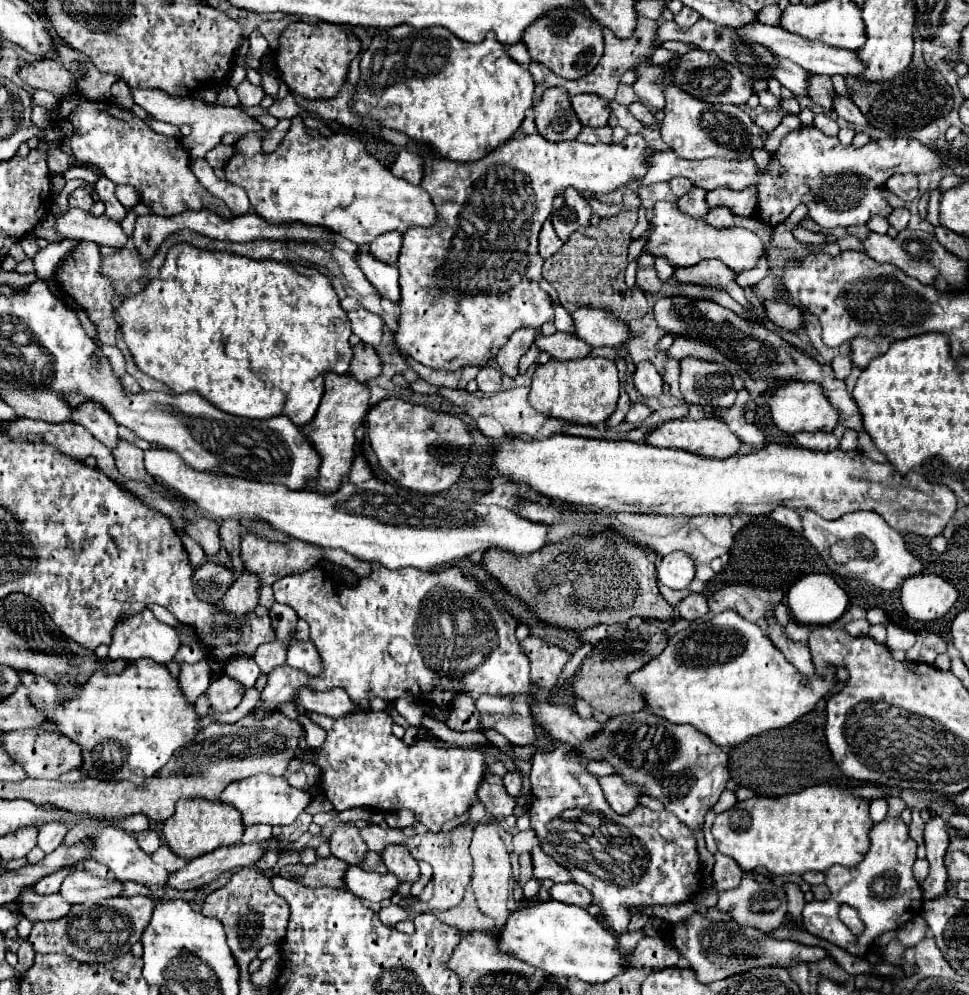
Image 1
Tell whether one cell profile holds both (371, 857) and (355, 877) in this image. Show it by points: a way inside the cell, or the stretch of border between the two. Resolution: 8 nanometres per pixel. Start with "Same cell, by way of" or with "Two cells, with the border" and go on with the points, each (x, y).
Two cells, with the border (361, 867), (364, 870), (367, 870), (368, 872), (378, 873), (381, 875), (386, 875), (388, 873)

